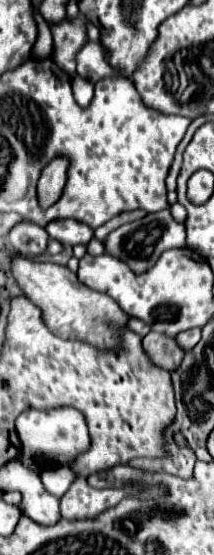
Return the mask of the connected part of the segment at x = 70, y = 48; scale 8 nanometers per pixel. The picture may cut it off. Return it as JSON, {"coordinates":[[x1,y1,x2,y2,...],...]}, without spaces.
{"coordinates":[[78,16,74,22,64,20,58,26,52,26,54,36,54,62,68,74,76,72,76,52,86,42,86,18]]}

